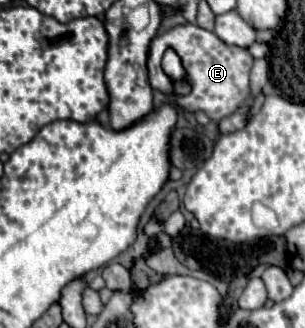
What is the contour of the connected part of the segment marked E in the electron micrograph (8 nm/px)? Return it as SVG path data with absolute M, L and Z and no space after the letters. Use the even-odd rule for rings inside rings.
M195 23L177 25L165 31L163 35L155 37L151 41L151 51L149 51L149 61L147 61L149 83L153 89L161 91L163 95L171 99L173 99L173 79L169 79L165 71L161 71L161 59L169 47L173 47L177 55L181 55L181 63L187 73L185 79L189 79L189 87L191 87L189 95L177 95L177 105L181 109L191 111L191 113L205 111L215 123L219 123L221 119L225 119L225 115L231 115L233 111L237 111L237 107L241 107L241 103L245 103L247 79L253 67L253 57L245 47L225 47L225 43L221 43L221 39L213 35L213 31L205 31L203 27Z

